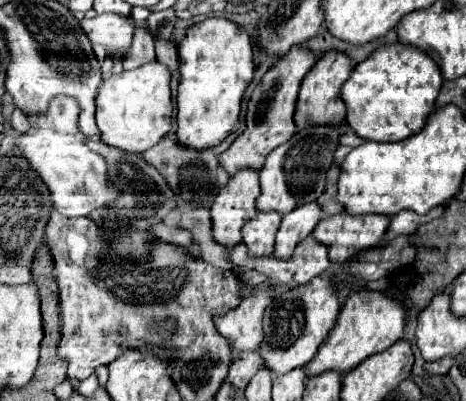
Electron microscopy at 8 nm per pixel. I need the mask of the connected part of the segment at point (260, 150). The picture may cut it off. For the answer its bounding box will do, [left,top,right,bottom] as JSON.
[219,47,315,177]

